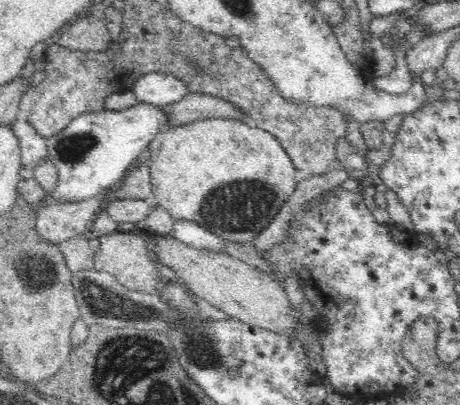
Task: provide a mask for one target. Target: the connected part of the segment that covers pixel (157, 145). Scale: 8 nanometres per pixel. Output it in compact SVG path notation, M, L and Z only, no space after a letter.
M211 118L161 131L149 145L152 201L164 207L175 221L194 221L211 233L235 243L252 242L265 229L295 191L296 167L271 133L245 121Z

